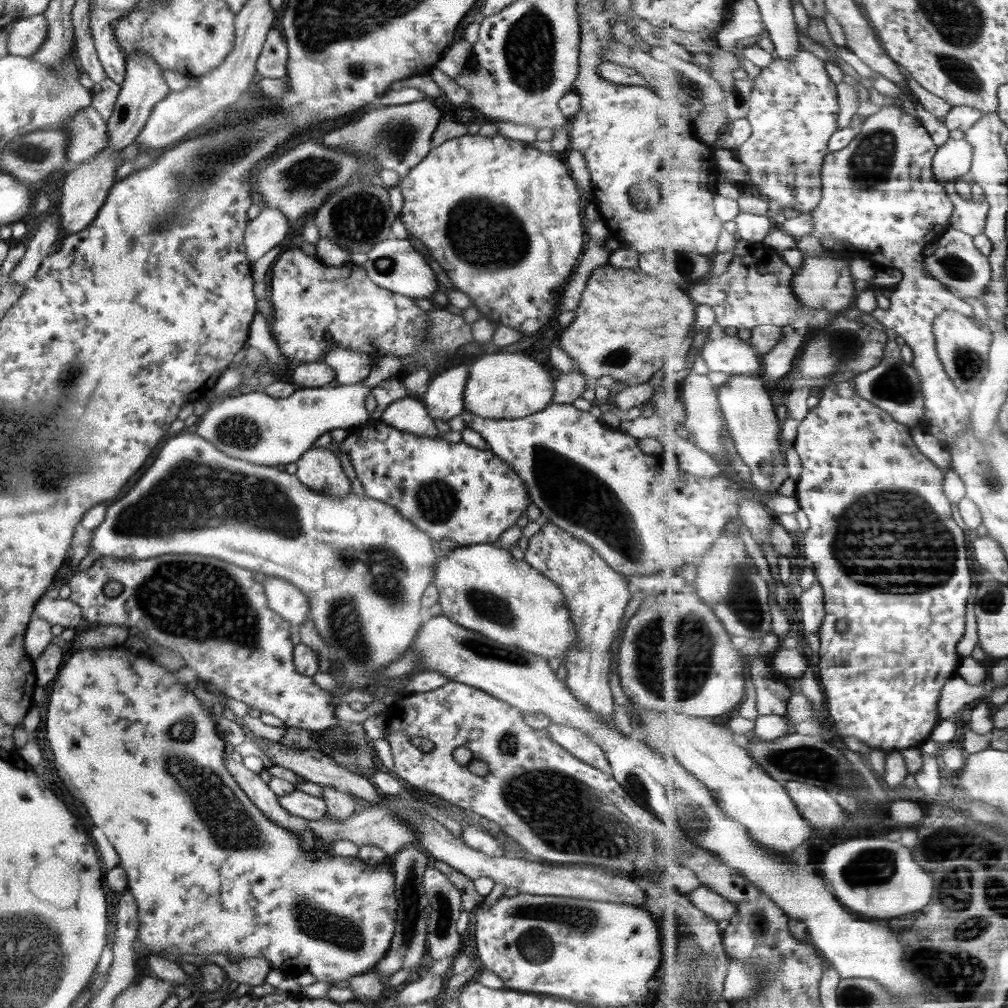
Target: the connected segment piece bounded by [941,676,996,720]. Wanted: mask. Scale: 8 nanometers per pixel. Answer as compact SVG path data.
M962 676L950 680L945 686L945 690L942 691L941 700L941 718L948 720L960 713L968 703L972 703L977 699L988 700L992 696L994 690L996 690L996 684L990 677L984 684L976 686L970 684Z

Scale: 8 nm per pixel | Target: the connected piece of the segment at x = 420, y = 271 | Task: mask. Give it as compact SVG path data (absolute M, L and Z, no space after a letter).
M390 238L375 244L367 253L363 268L380 288L412 299L430 299L439 290L439 281L422 253L416 251L408 239Z

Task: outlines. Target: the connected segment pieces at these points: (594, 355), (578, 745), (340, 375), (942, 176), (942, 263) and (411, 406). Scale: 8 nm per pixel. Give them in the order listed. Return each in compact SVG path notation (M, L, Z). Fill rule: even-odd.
M603 264L593 268L588 278L580 304L575 308L576 318L570 326L562 329L557 344L578 364L577 370L596 380L601 376L611 376L625 386L641 386L661 368L663 360L671 362L680 354L680 348L690 348L692 328L696 324L696 310L702 310L677 282L660 282L655 276L643 274L638 268L616 268Z
M550 723L547 726L550 738L565 748L572 756L605 774L612 775L607 754L585 732L563 725Z
M331 344L322 361L335 370L340 385L362 382L374 364L372 356L344 348L341 344Z
M967 137L950 139L940 146L934 162L934 173L940 184L945 186L950 181L956 181L973 170L974 149Z
M950 226L939 239L940 247L925 259L926 270L942 281L954 294L961 298L982 300L989 292L989 284L993 279L993 266L989 256L986 256L977 246L977 239L966 232Z
M411 396L394 400L379 419L392 428L417 436L438 439L442 427L427 413L426 407Z

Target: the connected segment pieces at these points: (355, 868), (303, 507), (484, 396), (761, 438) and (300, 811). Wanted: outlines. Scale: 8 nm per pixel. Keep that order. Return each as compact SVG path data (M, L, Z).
M123 644L102 648L73 648L56 680L53 680L46 719L46 740L50 744L50 750L54 752L56 770L64 786L88 808L92 824L104 830L110 844L120 854L120 866L128 874L128 890L137 902L137 939L142 942L142 946L155 955L164 956L166 952L177 957L193 954L199 960L207 960L217 954L234 961L240 958L264 957L269 960L272 969L280 969L286 976L295 977L310 972L316 980L328 984L343 985L349 976L372 970L373 966L384 958L395 933L398 903L395 897L394 875L384 862L378 867L372 867L366 865L358 856L340 857L330 849L326 852L313 849L310 853L304 853L300 847L301 836L266 818L229 774L225 766L228 754L226 743L217 731L211 709L198 702L198 698L190 692L191 686L186 686L186 682L178 679L175 672L166 672L164 668L146 658L148 657L133 654Z
M190 432L178 434L166 441L160 448L154 464L144 472L123 498L106 508L102 524L99 524L98 528L95 528L89 535L91 551L98 552L101 557L144 560L163 554L210 556L253 572L262 572L267 576L278 577L292 583L308 599L310 619L314 622L318 635L332 652L331 657L334 662L332 673L337 673L336 679L345 690L365 690L376 680L382 679L382 672L390 662L394 662L400 656L410 652L410 646L416 640L418 629L423 623L422 617L420 617L422 595L426 588L433 584L434 565L439 554L433 538L427 535L427 532L415 527L389 504L384 504L381 500L374 500L369 496L360 498L352 491L346 496L328 496L317 492L302 484L295 474L280 471L276 467L254 464L247 460L236 460L232 456L226 456L224 452L216 450L210 441L198 436L196 432L194 434L190 434Z
M488 354L470 366L464 389L465 410L482 418L503 419L528 416L552 403L555 381L546 366L524 354Z
M733 375L729 381L719 390L719 402L725 412L727 423L729 424L730 434L736 443L739 455L743 462L749 466L752 472L752 482L754 490L760 493L778 492L786 480L790 480L789 460L783 450L782 443L785 443L780 434L782 434L782 420L778 419L776 414L777 405L772 402L772 396L764 385L764 380L757 375Z
M294 789L290 794L278 797L278 802L290 813L309 821L320 820L327 815L327 804L323 798Z

